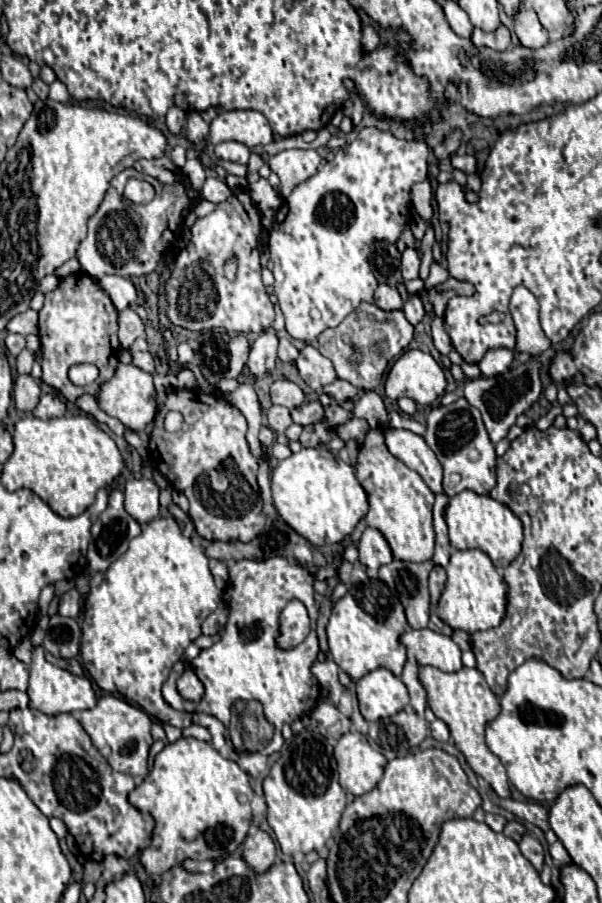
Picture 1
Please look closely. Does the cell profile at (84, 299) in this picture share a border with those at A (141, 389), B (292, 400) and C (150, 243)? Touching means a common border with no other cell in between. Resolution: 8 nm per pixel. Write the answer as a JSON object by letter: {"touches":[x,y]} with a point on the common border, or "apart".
{"A":{"touches":[107,381]},"B":"apart","C":{"touches":[90,275]}}

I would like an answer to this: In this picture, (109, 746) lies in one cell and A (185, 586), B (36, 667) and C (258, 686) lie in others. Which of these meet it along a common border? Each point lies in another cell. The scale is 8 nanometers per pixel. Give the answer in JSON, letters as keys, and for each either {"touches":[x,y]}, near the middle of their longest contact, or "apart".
{"A":{"touches":[127,701]},"B":{"touches":[89,708]},"C":"apart"}

